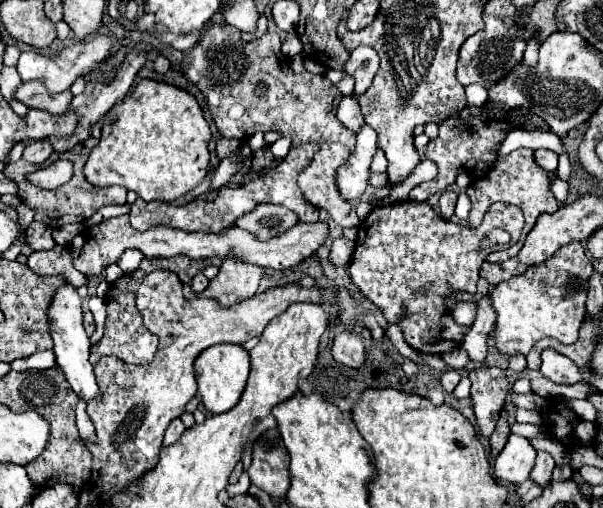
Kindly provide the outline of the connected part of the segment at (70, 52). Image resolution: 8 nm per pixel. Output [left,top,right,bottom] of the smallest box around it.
[16,34,110,94]

